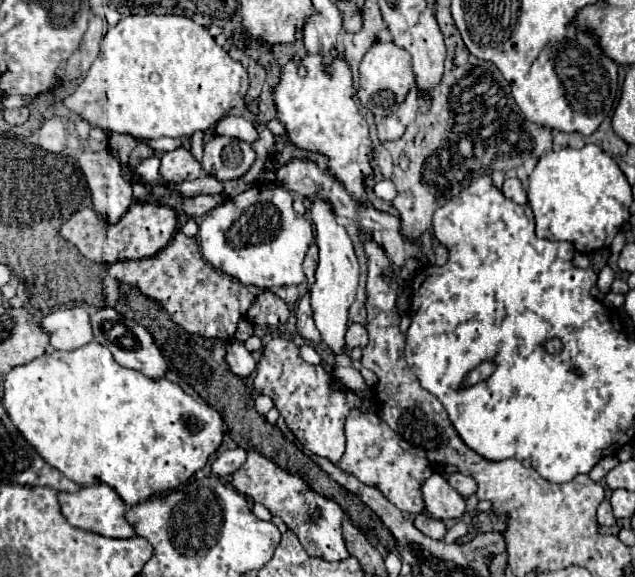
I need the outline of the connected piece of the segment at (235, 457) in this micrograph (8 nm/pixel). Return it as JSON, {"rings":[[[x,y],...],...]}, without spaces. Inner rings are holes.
{"rings":[[[234,448],[234,450],[224,450],[218,454],[218,458],[212,462],[212,474],[222,478],[234,474],[242,464],[246,462],[246,450]]]}

